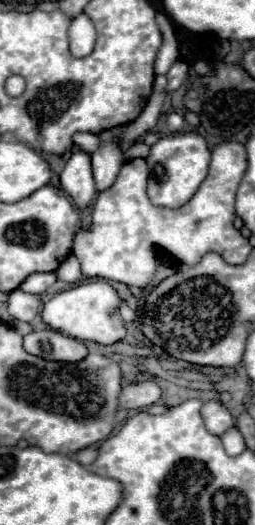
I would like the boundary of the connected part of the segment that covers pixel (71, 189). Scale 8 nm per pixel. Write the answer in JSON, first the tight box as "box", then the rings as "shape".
{"box":[61,149,97,209],"shape":[[[75,149],[61,173],[61,187],[73,199],[73,205],[85,209],[97,195],[97,187],[91,173],[91,155]]]}

